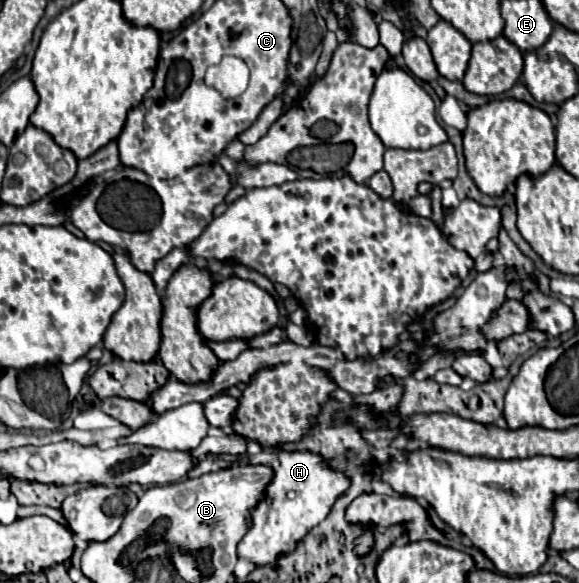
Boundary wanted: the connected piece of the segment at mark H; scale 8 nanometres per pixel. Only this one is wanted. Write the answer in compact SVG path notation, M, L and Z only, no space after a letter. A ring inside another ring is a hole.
M270 447L257 449L244 455L207 454L218 460L238 464L269 464L273 468L273 482L265 488L265 498L253 508L251 526L237 546L239 560L249 560L255 566L267 566L281 554L291 554L307 532L317 526L331 510L337 496L349 488L349 478L331 470L321 456L311 452L275 452Z

